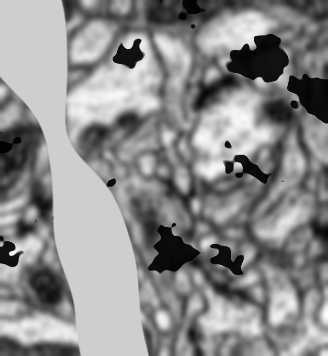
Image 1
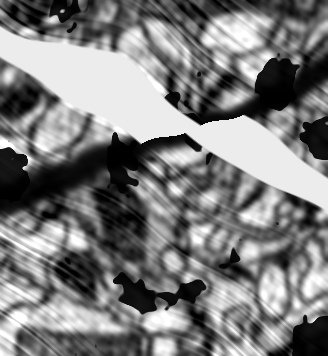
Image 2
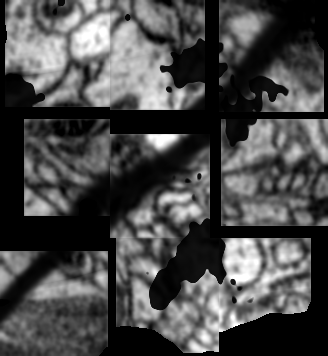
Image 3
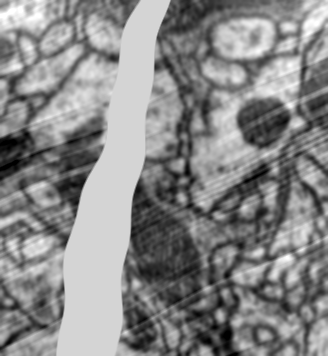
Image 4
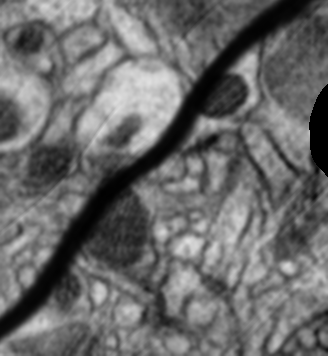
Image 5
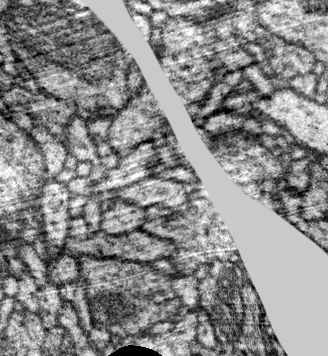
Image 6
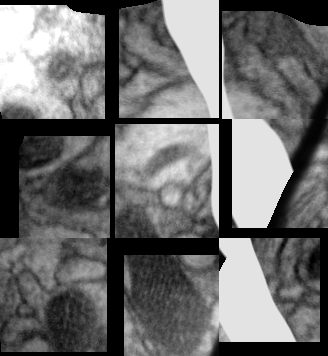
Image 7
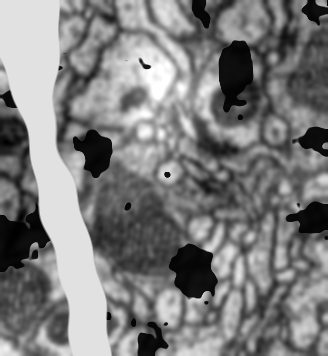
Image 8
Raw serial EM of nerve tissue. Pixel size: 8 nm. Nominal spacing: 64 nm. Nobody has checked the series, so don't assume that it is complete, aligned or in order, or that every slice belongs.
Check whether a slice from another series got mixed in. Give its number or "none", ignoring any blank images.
6

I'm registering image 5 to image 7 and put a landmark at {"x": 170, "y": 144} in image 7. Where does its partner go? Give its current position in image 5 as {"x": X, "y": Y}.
{"x": 133, "y": 113}

